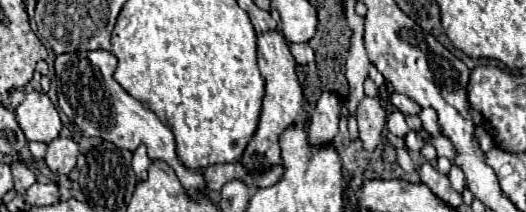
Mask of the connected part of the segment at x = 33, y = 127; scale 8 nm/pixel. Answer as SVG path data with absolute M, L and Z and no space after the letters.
M40 91L26 93L26 99L16 107L16 119L28 141L50 143L60 135L62 129L56 107L48 99L48 95Z

